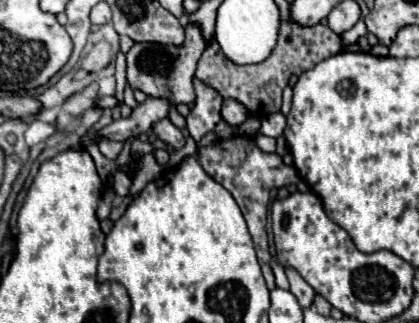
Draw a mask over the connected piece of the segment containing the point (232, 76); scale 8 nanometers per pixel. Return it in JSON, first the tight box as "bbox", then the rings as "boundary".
{"bbox":[196,16,342,118],"boundary":[[[282,16],[278,44],[262,64],[236,66],[228,58],[224,58],[224,54],[220,52],[220,46],[214,40],[210,46],[206,46],[206,50],[198,62],[196,78],[204,80],[204,84],[214,88],[222,98],[232,98],[232,100],[238,100],[240,104],[244,104],[244,108],[250,112],[250,116],[266,118],[274,112],[280,112],[282,90],[288,84],[292,74],[302,74],[302,72],[310,70],[312,66],[316,66],[318,62],[322,62],[328,56],[334,56],[338,52],[342,52],[340,36],[336,32],[332,32],[328,26],[316,24],[312,28],[304,28],[304,26],[290,22],[286,16]]]}

